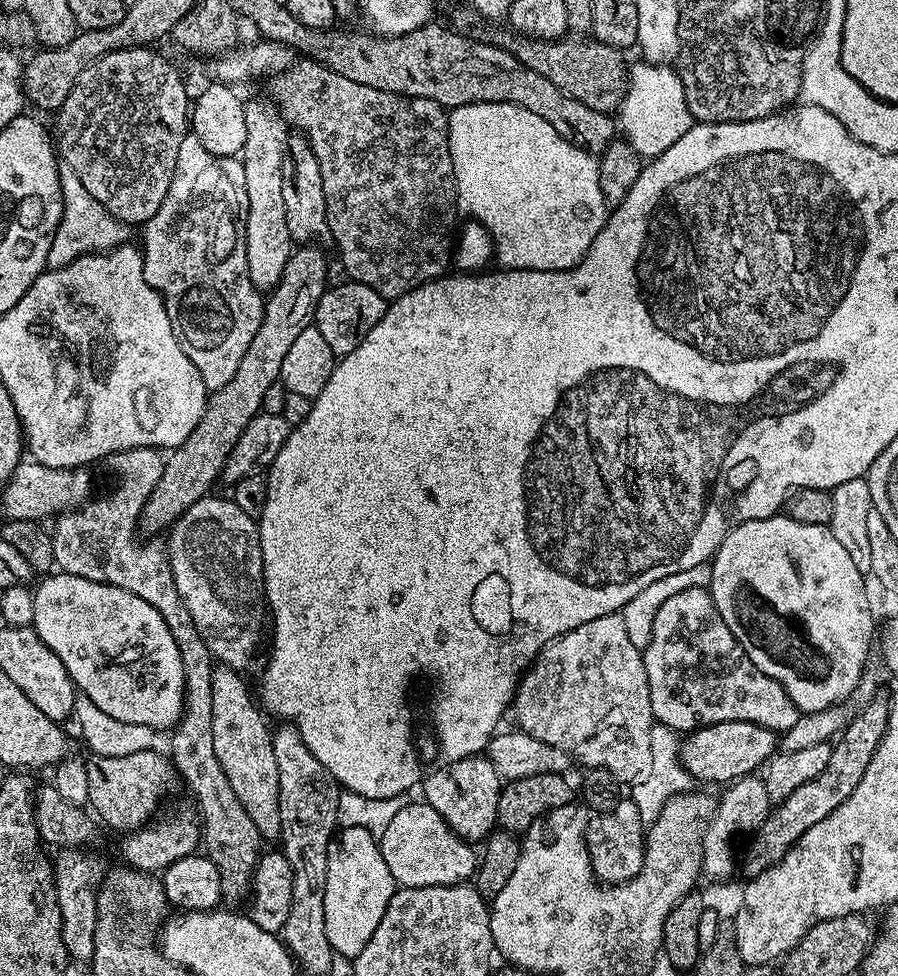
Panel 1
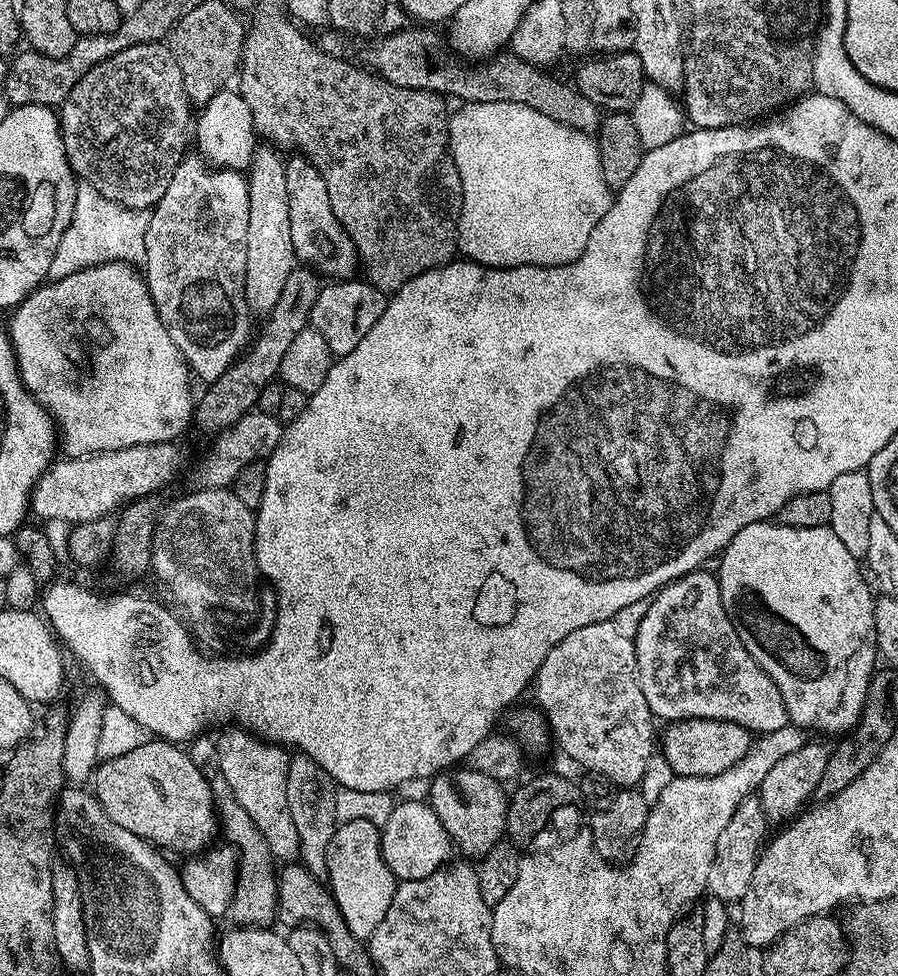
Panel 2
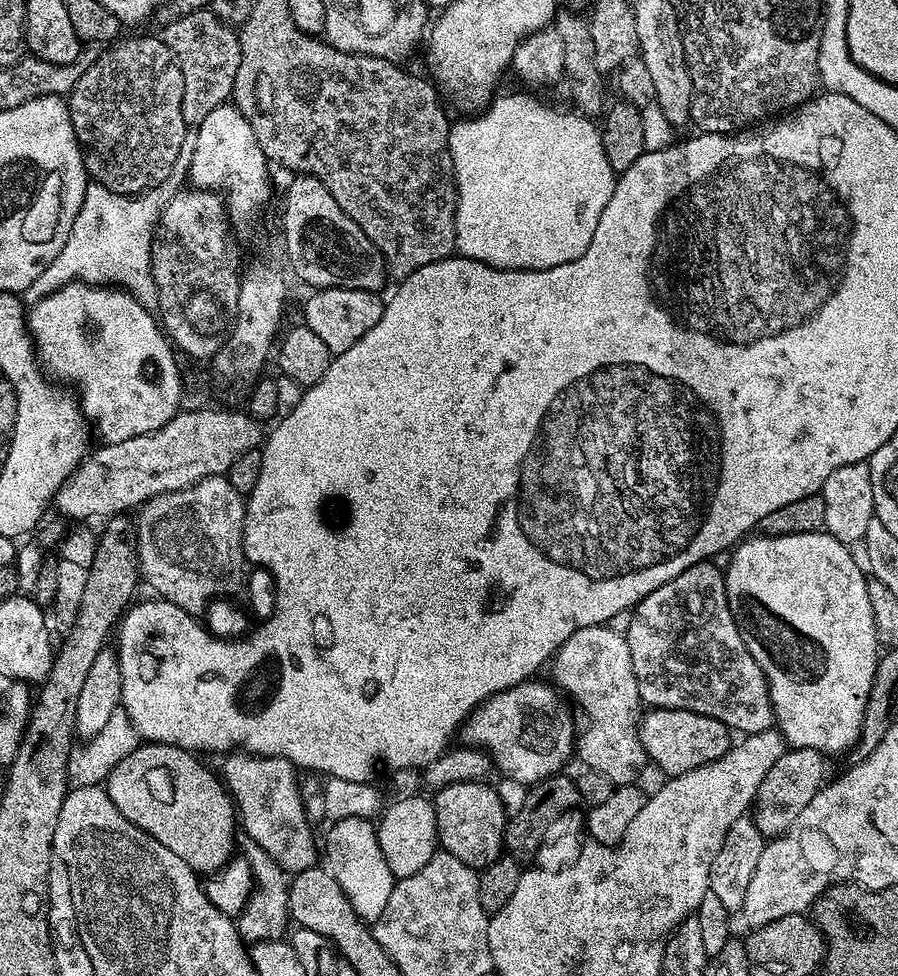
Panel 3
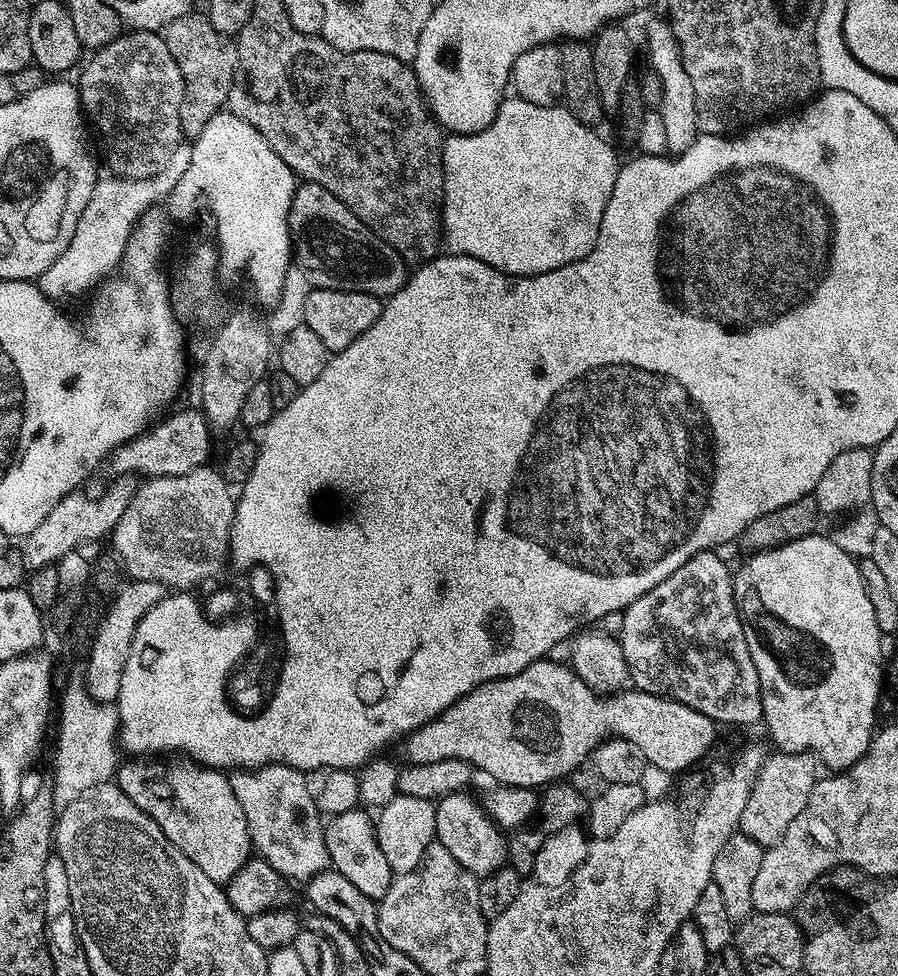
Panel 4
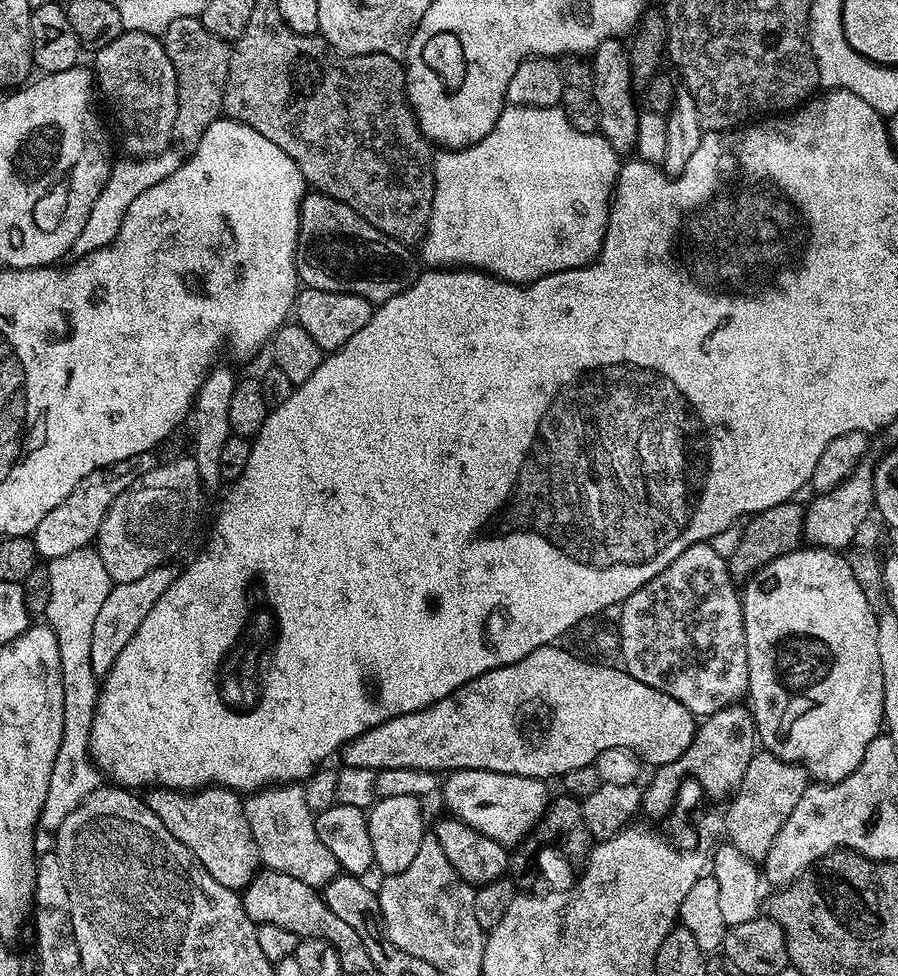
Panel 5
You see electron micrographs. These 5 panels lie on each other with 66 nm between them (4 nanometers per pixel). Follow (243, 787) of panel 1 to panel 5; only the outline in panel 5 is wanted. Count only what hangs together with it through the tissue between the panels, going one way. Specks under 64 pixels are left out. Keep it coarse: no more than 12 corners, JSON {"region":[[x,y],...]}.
{"region":[[299,783],[244,800],[263,867],[323,889],[341,871]]}

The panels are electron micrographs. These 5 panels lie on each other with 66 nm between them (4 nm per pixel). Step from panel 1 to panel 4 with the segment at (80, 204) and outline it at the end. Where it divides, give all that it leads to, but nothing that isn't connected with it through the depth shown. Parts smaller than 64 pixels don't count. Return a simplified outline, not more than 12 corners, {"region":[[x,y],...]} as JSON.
{"region":[[191,143],[149,180],[97,179],[70,246],[38,277],[54,302],[107,281],[149,208],[190,170]]}

